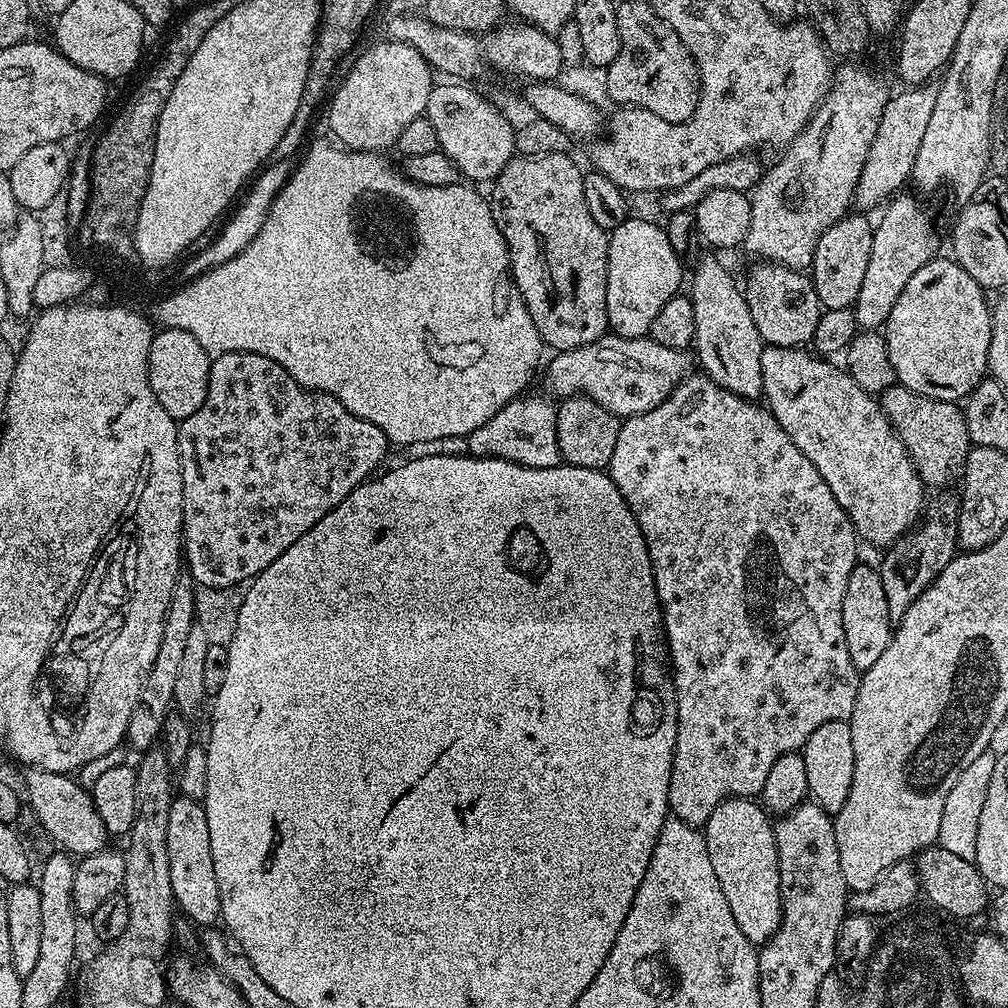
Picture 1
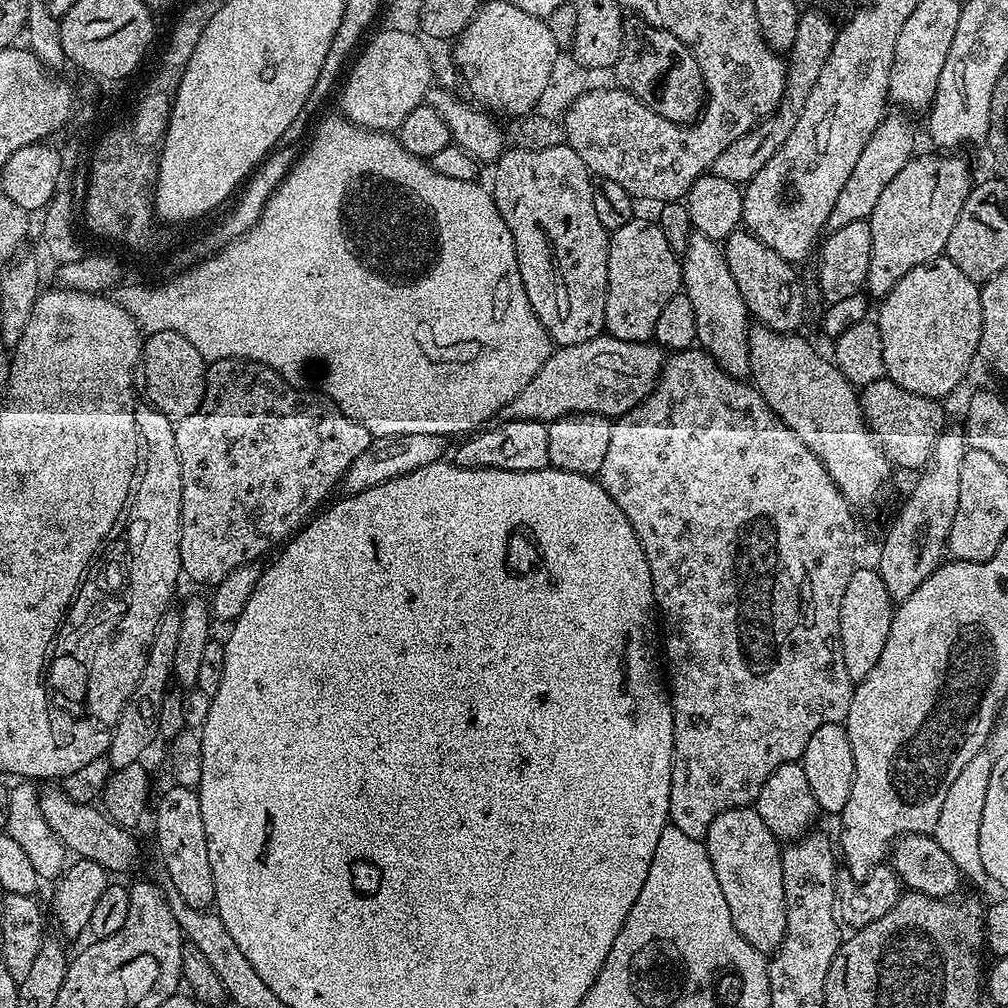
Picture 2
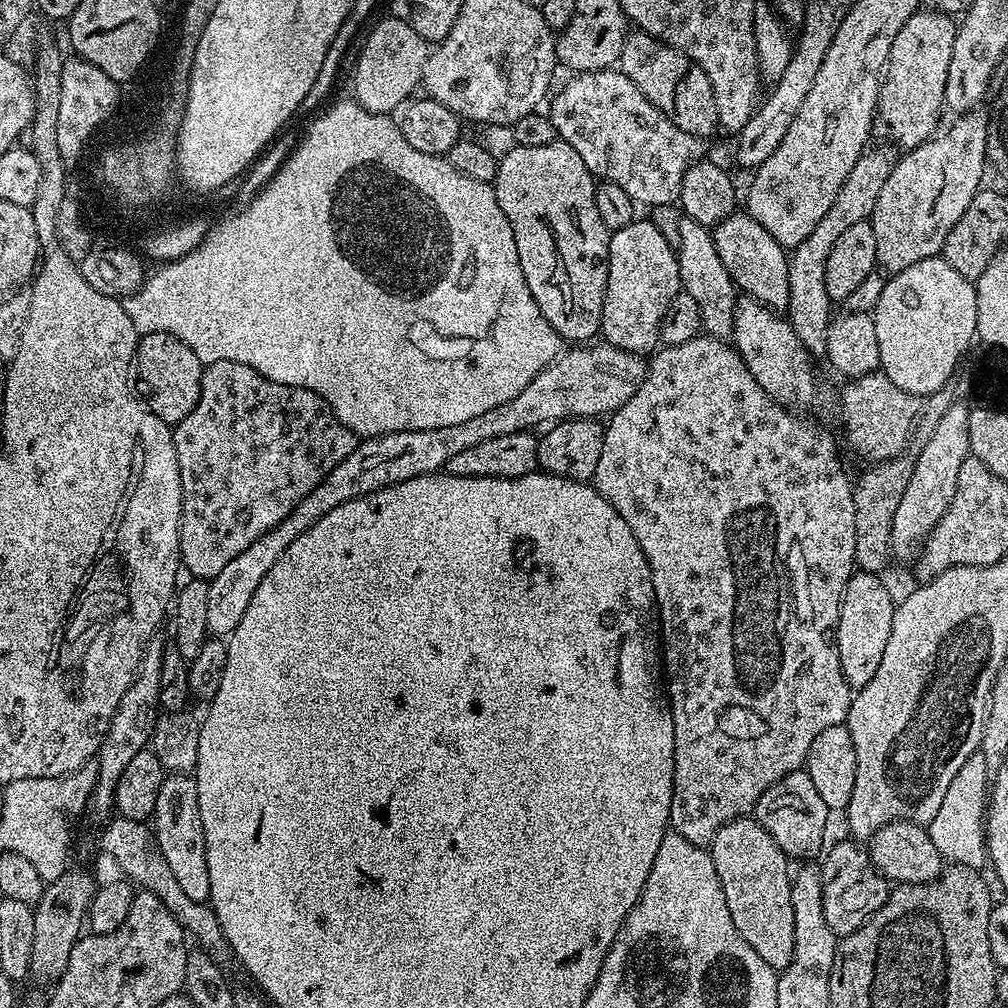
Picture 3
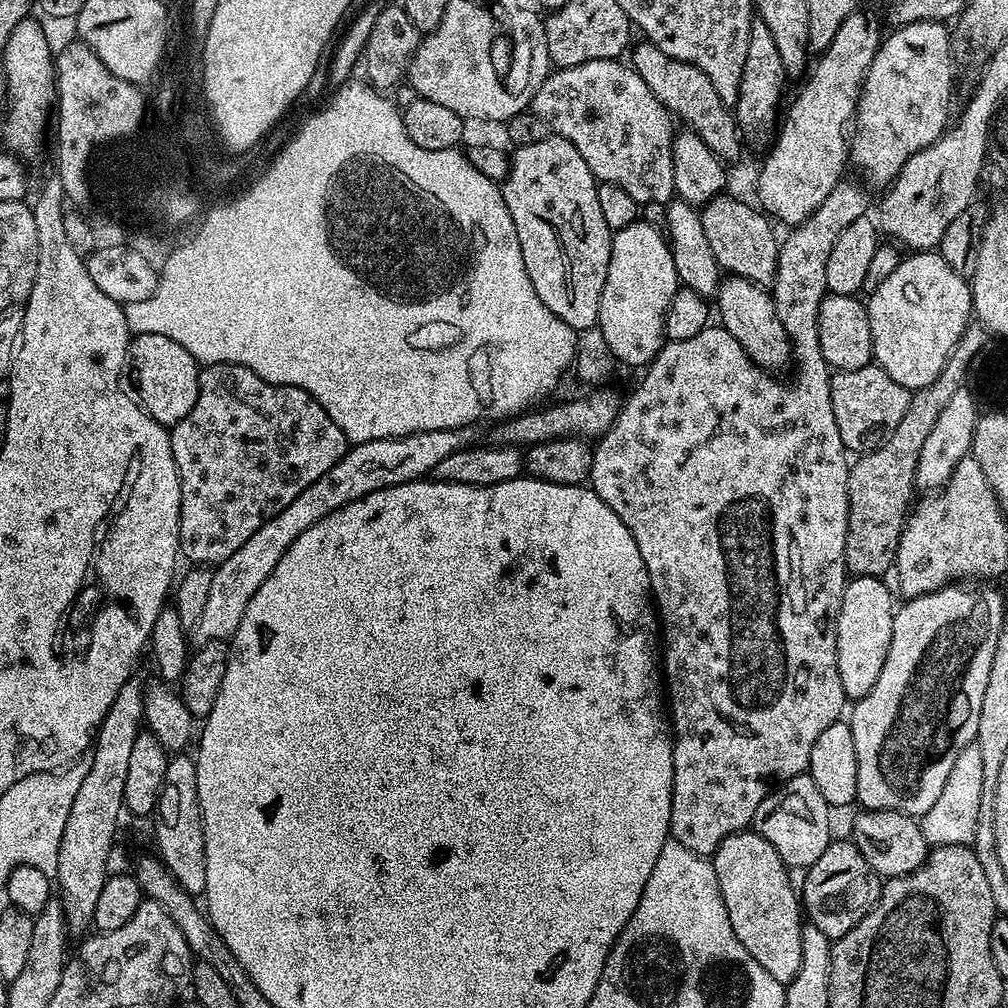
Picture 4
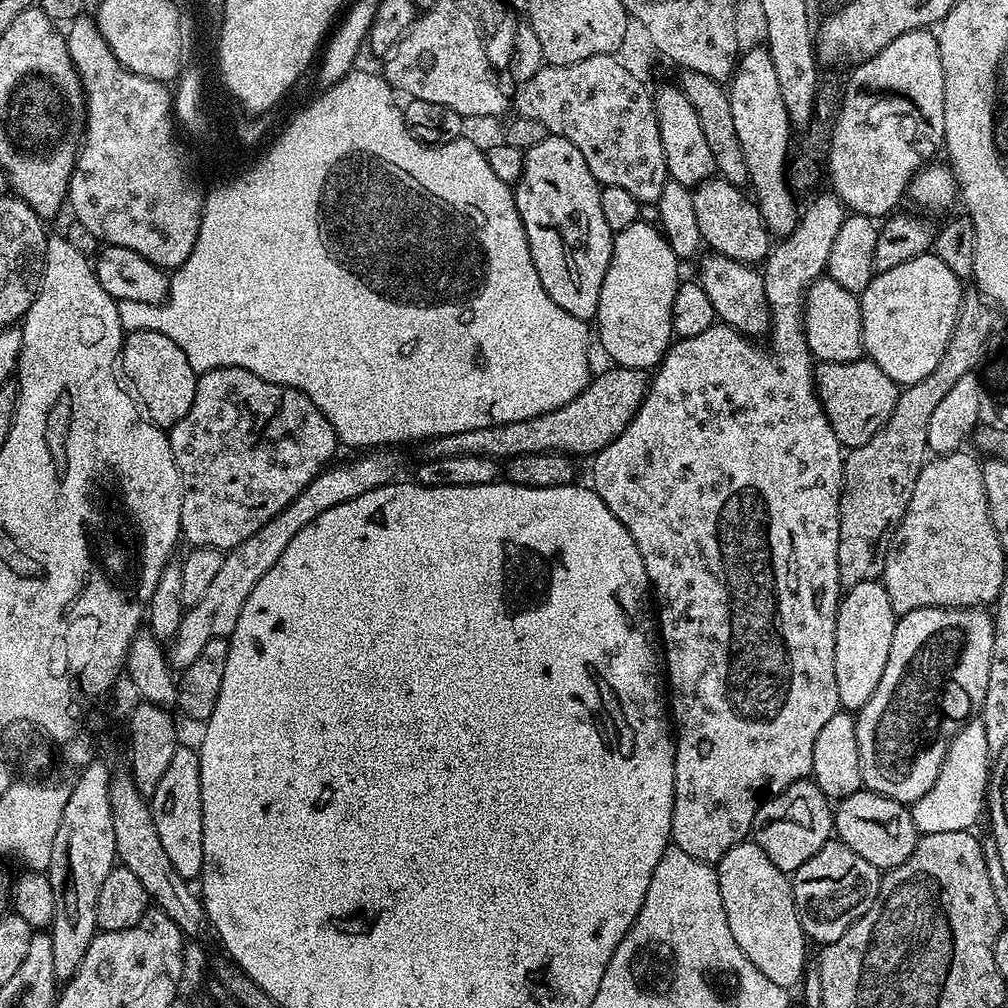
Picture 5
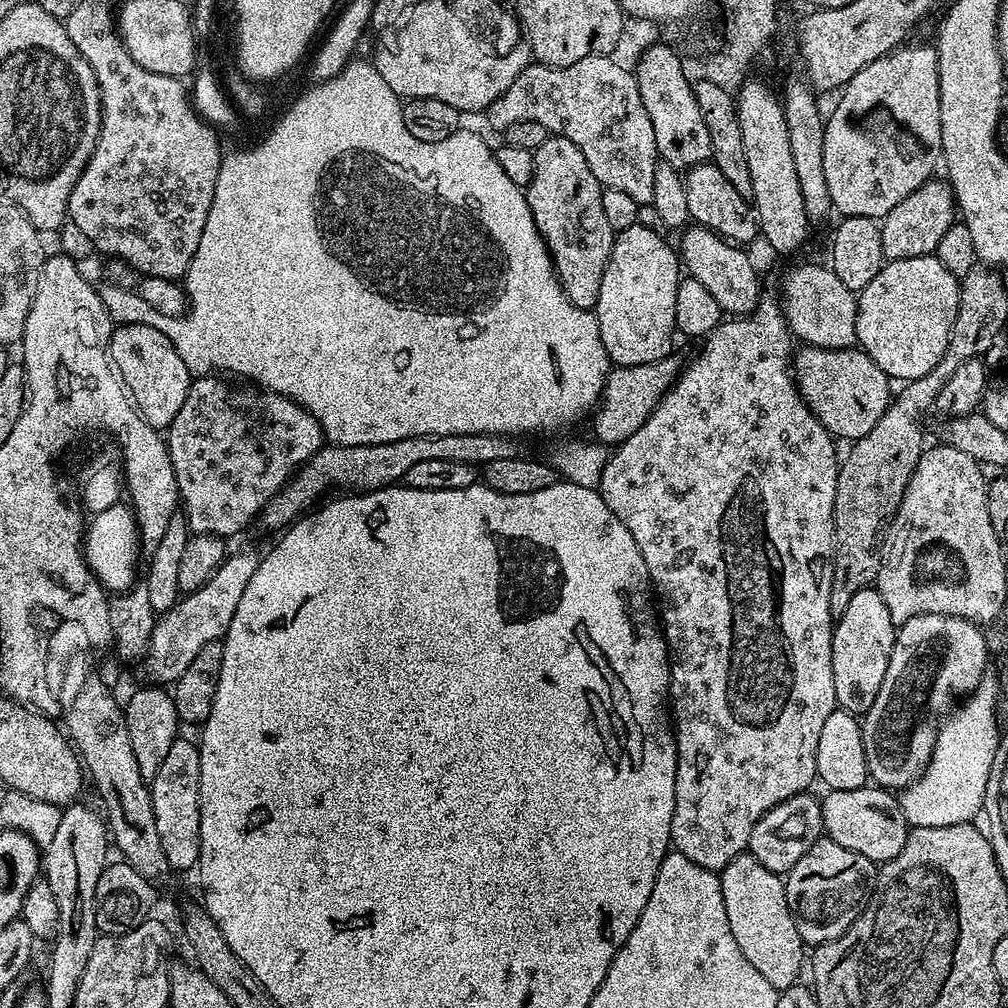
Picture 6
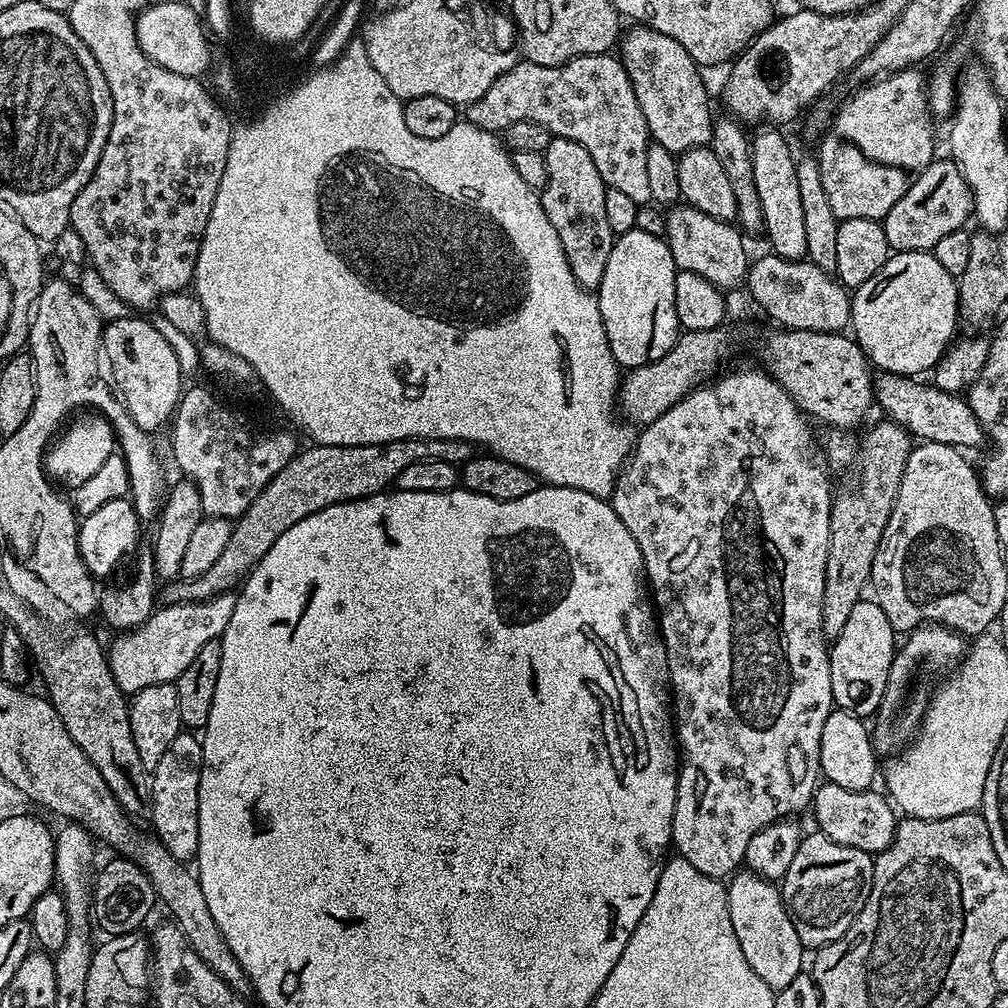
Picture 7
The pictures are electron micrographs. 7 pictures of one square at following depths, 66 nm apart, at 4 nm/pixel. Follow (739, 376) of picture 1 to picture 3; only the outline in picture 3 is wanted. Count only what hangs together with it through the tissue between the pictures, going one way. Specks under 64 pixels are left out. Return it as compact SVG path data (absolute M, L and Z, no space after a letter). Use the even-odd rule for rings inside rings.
M687 218L681 219L678 226L680 247L676 249L680 287L694 302L698 302L698 314L702 314L701 329L709 336L717 338L731 337L734 326L734 310L738 299L736 283L726 274L718 250L714 250L714 238L709 229Z

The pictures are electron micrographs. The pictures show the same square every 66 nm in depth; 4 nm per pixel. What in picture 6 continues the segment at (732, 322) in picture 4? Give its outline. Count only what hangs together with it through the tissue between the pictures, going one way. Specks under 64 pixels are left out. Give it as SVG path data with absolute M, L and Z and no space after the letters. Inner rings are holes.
M688 226L683 229L680 244L678 243L678 255L686 269L687 275L693 280L702 282L714 302L718 302L721 313L732 318L746 316L756 309L760 301L762 289L760 280L756 277L756 268L752 260L747 256L743 247L729 244L718 234L714 234L708 228Z

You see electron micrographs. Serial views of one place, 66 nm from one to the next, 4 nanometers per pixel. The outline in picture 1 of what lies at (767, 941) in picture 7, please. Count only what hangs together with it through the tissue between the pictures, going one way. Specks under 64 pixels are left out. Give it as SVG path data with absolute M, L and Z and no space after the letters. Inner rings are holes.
M734 796L716 807L702 829L706 850L710 850L710 862L714 865L714 875L718 878L718 886L722 886L722 894L726 894L726 903L734 914L734 922L738 922L738 930L746 934L749 942L757 946L766 943L782 922L776 829L773 821L768 819L769 813L755 799Z

